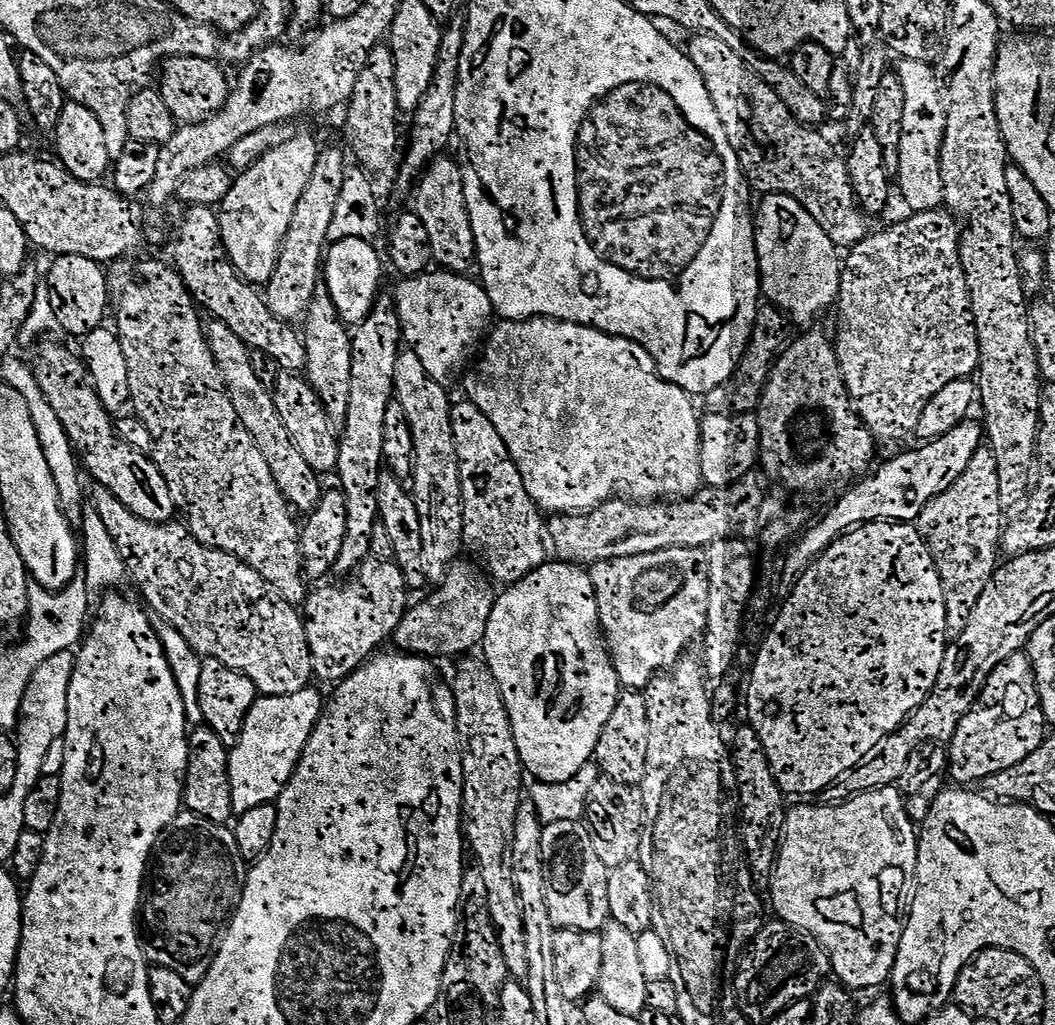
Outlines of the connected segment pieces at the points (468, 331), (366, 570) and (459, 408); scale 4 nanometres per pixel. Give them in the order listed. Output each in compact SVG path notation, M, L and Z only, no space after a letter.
M445 270L434 271L436 272L428 272L426 274L424 274L424 272L418 272L409 275L405 279L407 280L405 284L402 285L398 290L398 296L400 300L397 296L397 300L395 301L395 309L400 320L400 329L403 341L413 350L415 355L420 358L426 372L428 373L428 376L432 377L433 380L437 381L437 383L441 384L443 388L450 392L455 389L454 386L457 384L458 380L459 382L461 381L461 378L463 377L461 371L465 368L468 359L470 359L475 354L475 347L479 344L484 332L486 331L487 333L489 331L494 318L494 311L491 300L489 298L489 294L487 294L486 290L479 281L476 281L475 279L472 281L472 278L469 275L456 274L455 272Z
M365 558L357 575L347 577L341 584L326 584L314 589L302 605L311 673L331 684L340 682L358 669L384 640L391 639L410 602L404 571L390 558Z
M470 400L457 401L451 409L451 426L461 476L463 547L482 558L493 581L515 583L549 563L547 550L550 546L547 544L550 540L546 538L545 517L526 492L523 478L510 460L505 442L492 429L488 416Z

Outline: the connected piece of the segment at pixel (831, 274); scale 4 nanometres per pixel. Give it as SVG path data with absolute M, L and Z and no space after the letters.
M768 194L763 198L764 205L761 208L759 205L755 217L757 258L763 291L767 295L769 292L773 296L771 299L778 302L779 307L793 321L796 319L801 326L808 326L819 317L816 315L828 303L831 305L837 299L838 272L835 267L832 269L834 247L822 227L795 198L783 194Z

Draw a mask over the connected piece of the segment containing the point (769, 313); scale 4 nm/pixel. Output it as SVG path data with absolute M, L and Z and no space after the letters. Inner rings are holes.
M770 302L767 303L768 304L763 303L759 305L756 315L751 321L750 326L752 326L752 332L750 337L748 337L745 350L741 354L741 359L739 364L737 364L736 371L733 373L732 380L726 384L720 384L718 387L715 387L714 390L703 395L703 413L726 416L734 413L754 412L758 407L772 363L776 361L780 351L783 349L785 340L790 334L788 333L789 321L785 313L777 305ZM752 348L756 348L754 354L750 354ZM764 348L766 348L766 350L764 350ZM764 352L766 352L766 354L764 354ZM744 362L746 362L746 364L748 364L748 362L752 364L752 370L754 370L752 374L738 373L742 372L742 365L740 364L744 364Z

